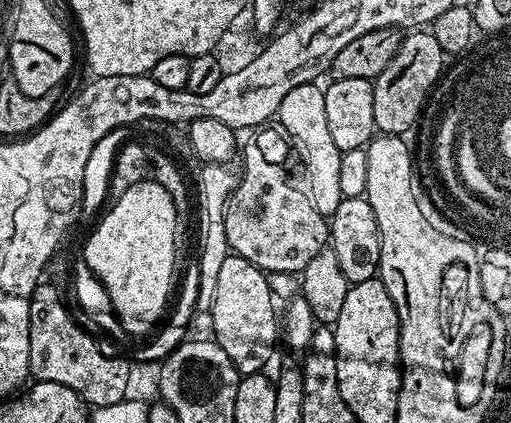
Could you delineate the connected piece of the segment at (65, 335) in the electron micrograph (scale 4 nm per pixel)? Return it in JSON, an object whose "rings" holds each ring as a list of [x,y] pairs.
{"rings":[[[40,284],[31,293],[29,304],[29,371],[40,382],[65,384],[73,388],[88,407],[108,406],[124,401],[131,386],[131,366],[123,358],[106,354],[77,323],[71,319],[63,298],[55,286]]]}

